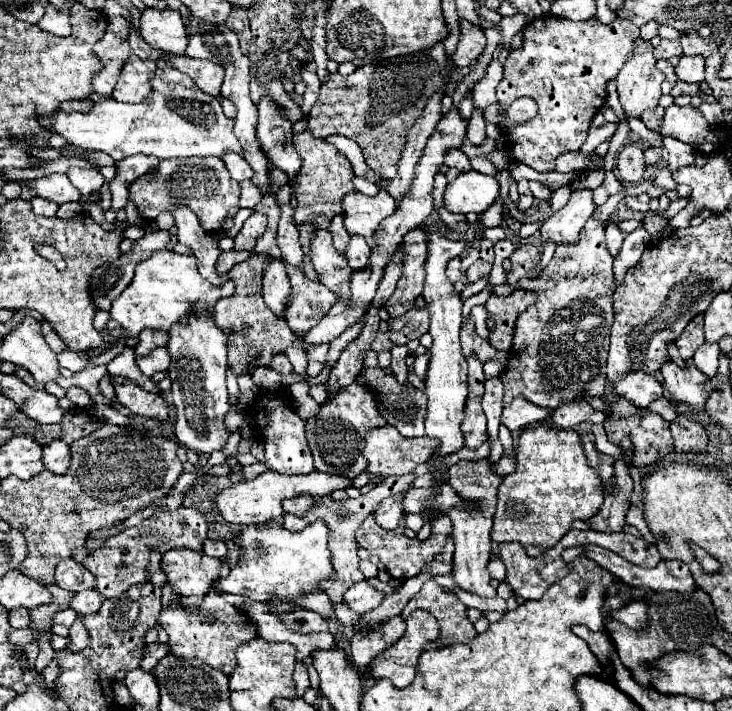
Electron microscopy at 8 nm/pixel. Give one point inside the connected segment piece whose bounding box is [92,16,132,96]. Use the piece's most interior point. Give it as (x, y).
(113, 49)

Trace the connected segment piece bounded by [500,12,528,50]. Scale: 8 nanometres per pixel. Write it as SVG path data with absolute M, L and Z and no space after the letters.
M514 14L510 18L504 18L502 24L500 24L500 34L502 34L502 46L506 50L510 50L512 46L512 38L522 30L522 26L528 22L528 18L524 14Z

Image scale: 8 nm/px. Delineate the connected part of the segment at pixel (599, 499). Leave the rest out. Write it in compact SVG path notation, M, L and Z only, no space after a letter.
M546 424L524 428L516 448L516 470L504 476L498 488L492 540L520 542L528 556L540 556L554 546L574 520L592 518L604 502L604 490L594 468L588 466L582 438L574 430L550 428Z

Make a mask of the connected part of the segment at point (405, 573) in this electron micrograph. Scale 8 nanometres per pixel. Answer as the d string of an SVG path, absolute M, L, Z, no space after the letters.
M370 514L362 522L362 526L356 530L356 540L358 540L360 548L366 548L372 556L380 558L380 562L384 564L384 568L390 572L392 578L396 578L400 582L406 582L412 576L418 576L420 570L426 566L426 562L434 560L434 556L440 554L440 548L442 548L440 544L446 544L450 534L452 534L452 520L448 516L440 516L440 518L436 518L432 522L432 534L430 534L428 540L418 540L418 538L408 538L408 536L404 536L398 530L382 530L376 524L374 514Z

